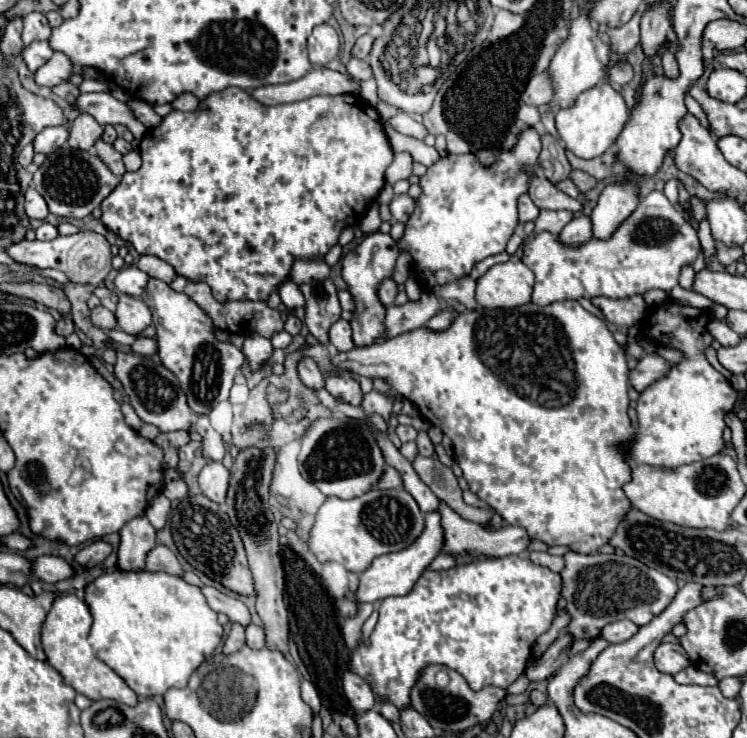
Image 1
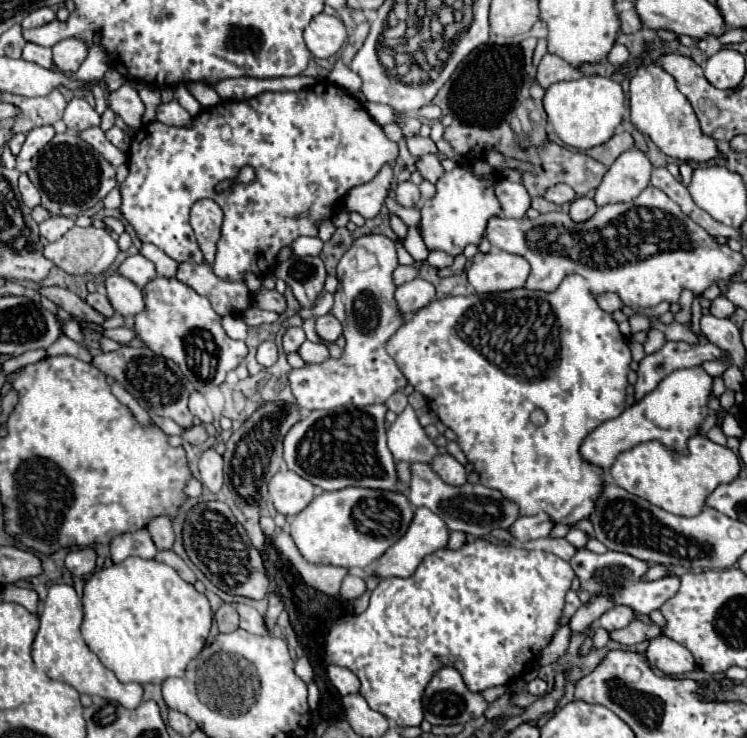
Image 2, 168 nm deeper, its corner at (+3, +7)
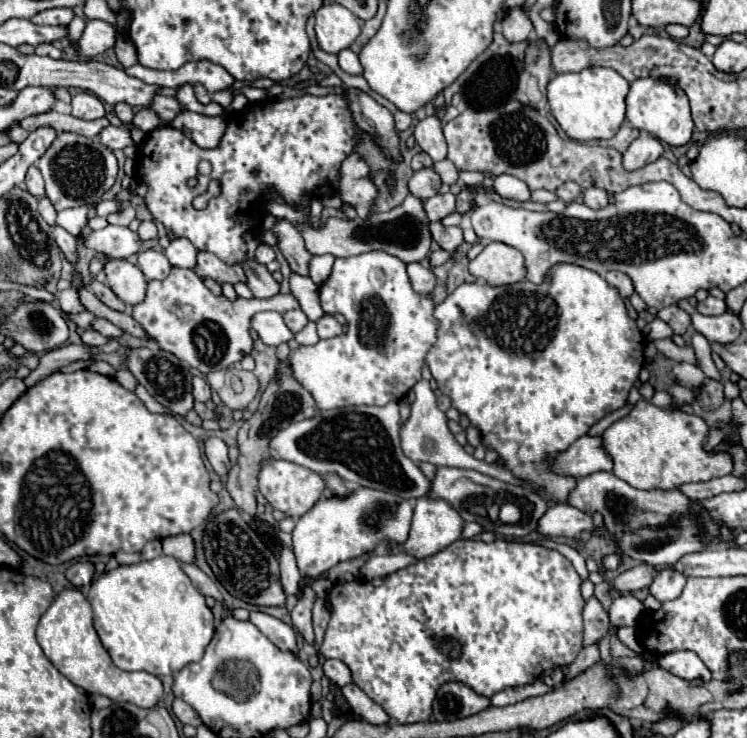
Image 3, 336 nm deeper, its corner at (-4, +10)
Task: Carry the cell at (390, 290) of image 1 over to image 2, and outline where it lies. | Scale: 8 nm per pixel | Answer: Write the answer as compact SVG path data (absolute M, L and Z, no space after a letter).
M411 265L411 267L397 267L395 271L393 271L393 283L399 287L399 285L403 285L403 283L407 283L407 281L413 281L415 277L419 275L419 267L415 267L415 265Z

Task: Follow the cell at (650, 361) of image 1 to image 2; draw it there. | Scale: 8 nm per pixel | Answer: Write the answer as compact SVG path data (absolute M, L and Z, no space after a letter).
M667 341L659 351L645 355L639 361L635 399L639 401L643 395L653 391L657 387L657 383L675 369L697 367L703 361L717 361L717 359L725 359L725 357L727 357L725 351L721 351L715 343L687 345L687 343Z

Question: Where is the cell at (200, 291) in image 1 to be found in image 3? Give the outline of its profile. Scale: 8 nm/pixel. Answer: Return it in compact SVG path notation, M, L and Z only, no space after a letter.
M200 252L198 254L198 266L194 270L200 278L214 278L216 282L230 282L230 284L236 284L236 282L246 282L246 276L244 276L244 270L240 264L224 264L218 256L214 256L212 252Z

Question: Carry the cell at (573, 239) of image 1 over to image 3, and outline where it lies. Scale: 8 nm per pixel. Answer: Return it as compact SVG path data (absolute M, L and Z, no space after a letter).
M586 188L584 190L584 204L588 204L590 208L604 208L608 204L608 192L602 188Z

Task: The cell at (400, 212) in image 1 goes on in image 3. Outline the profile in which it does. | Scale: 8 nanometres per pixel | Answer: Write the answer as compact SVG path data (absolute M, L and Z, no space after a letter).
M422 168L418 172L414 172L414 176L410 178L408 182L410 186L410 192L420 198L420 200L428 200L432 196L438 194L440 186L442 186L442 180L440 176L434 172L434 168Z

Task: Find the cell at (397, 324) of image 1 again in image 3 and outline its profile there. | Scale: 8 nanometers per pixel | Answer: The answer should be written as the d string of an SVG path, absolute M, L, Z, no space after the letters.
M408 264L408 276L412 280L412 288L416 288L416 292L420 294L430 294L434 284L436 284L436 276L432 272L430 266L426 264Z

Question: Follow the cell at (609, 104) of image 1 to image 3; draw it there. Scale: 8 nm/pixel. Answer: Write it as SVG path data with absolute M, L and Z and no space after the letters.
M588 66L582 72L554 74L548 82L548 106L560 128L578 142L612 138L626 116L626 94L630 84L612 68Z

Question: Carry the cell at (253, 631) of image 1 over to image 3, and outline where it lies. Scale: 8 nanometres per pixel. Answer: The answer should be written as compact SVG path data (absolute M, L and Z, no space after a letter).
M282 544L282 552L280 552L280 580L282 580L282 586L284 586L284 592L286 594L296 594L298 592L298 584L302 580L302 574L296 566L296 558L292 554L292 550Z

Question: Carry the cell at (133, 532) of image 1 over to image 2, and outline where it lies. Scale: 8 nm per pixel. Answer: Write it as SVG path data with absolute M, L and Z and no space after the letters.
M145 527L137 529L133 533L121 533L111 541L113 563L121 563L131 555L137 555L143 559L153 559L155 553L157 553L157 547L153 547L153 539Z

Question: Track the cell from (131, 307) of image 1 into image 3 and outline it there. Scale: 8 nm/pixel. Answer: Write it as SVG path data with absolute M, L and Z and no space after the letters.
M106 258L104 272L108 278L108 286L112 292L124 300L128 306L140 304L146 296L146 276L142 270L128 262L128 260L118 260L118 258Z

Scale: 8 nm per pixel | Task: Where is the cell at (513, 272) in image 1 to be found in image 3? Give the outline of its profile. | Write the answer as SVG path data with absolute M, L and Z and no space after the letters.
M490 242L470 262L470 274L488 284L514 284L524 278L524 256L504 242Z

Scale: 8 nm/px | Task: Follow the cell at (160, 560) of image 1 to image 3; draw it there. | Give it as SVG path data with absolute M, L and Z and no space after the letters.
M184 564L182 570L188 574L188 578L192 580L192 584L194 584L204 596L212 596L212 598L216 598L216 600L222 600L222 594L220 594L220 590L216 588L216 584L214 584L198 566L194 566L194 564Z

